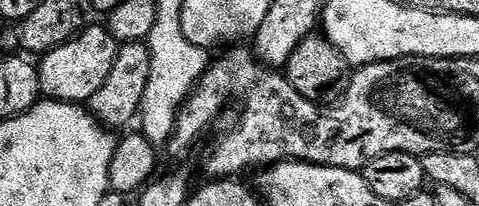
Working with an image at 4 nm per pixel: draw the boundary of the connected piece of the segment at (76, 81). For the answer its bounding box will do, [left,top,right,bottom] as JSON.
[39,27,118,105]

